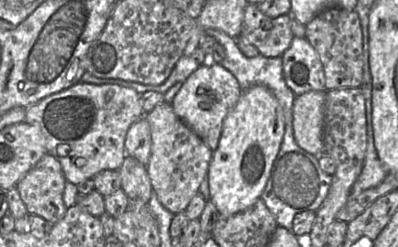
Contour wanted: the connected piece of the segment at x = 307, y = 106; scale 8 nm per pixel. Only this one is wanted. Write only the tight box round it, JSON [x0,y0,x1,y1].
[293,91,326,156]

